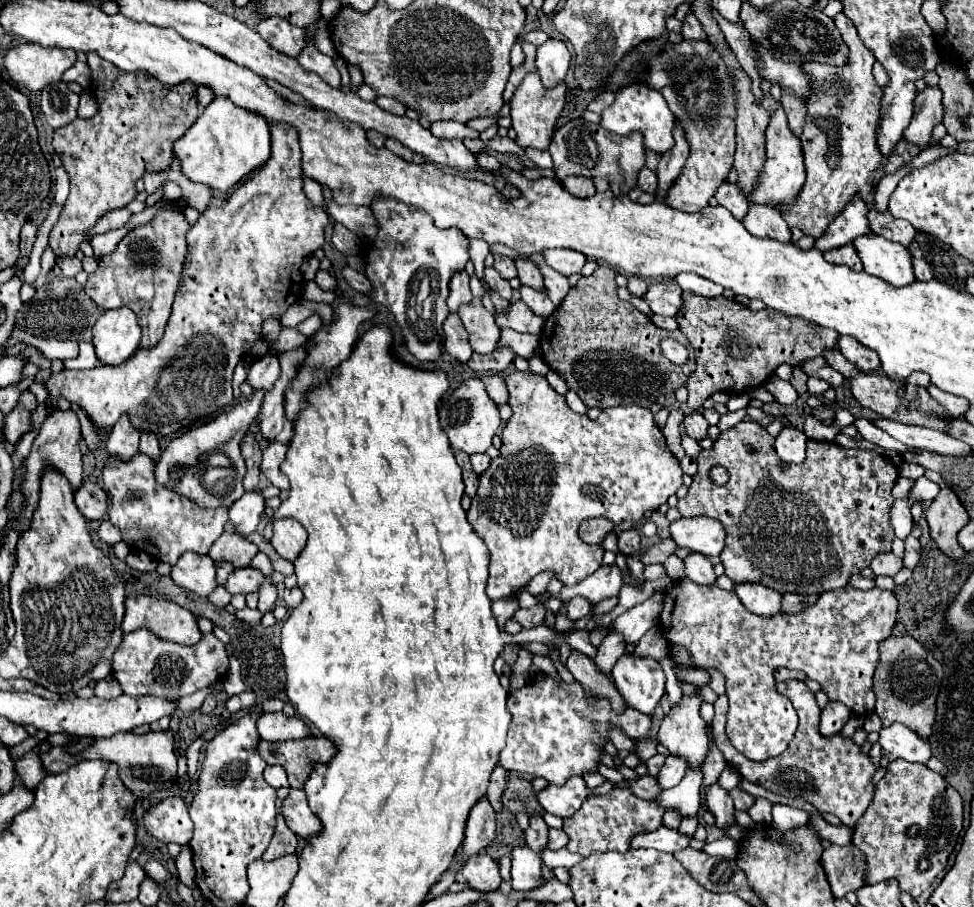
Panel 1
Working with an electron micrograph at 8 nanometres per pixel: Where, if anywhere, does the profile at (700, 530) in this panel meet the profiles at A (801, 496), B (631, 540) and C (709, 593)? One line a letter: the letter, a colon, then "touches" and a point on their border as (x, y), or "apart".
A: touches (712, 518)
B: apart
C: apart

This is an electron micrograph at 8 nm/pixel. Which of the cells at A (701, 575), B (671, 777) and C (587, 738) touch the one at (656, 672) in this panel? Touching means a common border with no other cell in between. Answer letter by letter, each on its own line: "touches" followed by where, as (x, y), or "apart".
A: apart
B: apart
C: touches (638, 710)

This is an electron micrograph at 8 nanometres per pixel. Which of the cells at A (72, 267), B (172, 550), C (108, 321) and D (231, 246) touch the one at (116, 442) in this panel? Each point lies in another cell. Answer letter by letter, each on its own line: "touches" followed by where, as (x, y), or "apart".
A: apart
B: touches (126, 459)
C: apart
D: touches (129, 422)

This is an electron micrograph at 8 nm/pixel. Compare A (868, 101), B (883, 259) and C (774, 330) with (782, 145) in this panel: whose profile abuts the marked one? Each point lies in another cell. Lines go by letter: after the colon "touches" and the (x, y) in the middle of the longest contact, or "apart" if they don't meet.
A: touches (805, 175)
B: apart
C: apart

